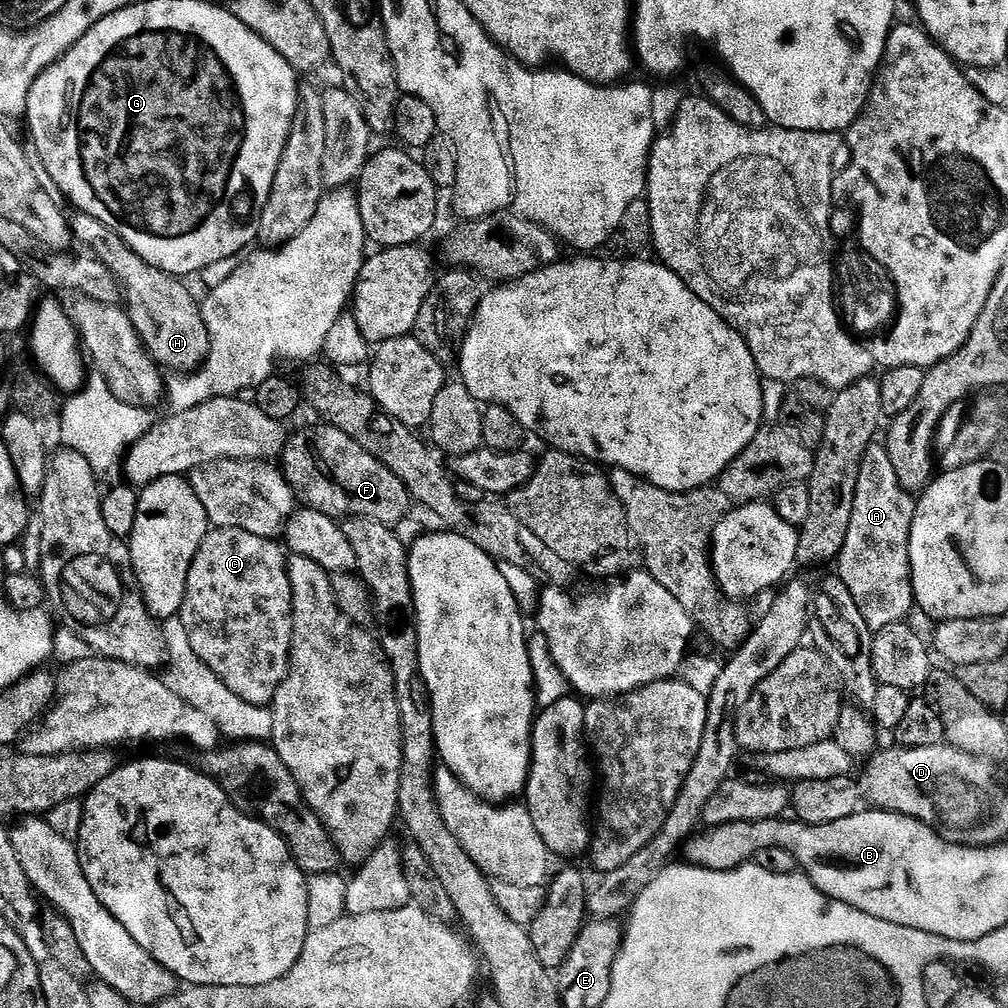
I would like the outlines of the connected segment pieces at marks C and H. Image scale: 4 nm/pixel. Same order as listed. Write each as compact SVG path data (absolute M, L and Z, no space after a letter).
M213 527L190 566L184 604L180 607L179 617L185 623L194 653L214 672L221 684L251 704L258 704L258 688L254 690L250 686L250 690L246 690L248 686L236 686L232 668L228 668L228 638L226 632L220 636L220 626L224 612L228 612L230 606L278 606L278 612L292 610L286 552L278 545L276 540L258 538L258 534L246 534L245 530Z
M76 212L71 217L70 230L71 226L77 242L85 244L88 247L85 249L105 264L110 274L114 274L120 284L130 322L156 364L176 372L199 368L208 356L210 334L206 330L201 301L192 297L191 290L184 285L187 283L179 276L171 276L169 272L150 266L150 262L146 262L125 240L114 234L114 230L98 222L98 218Z

